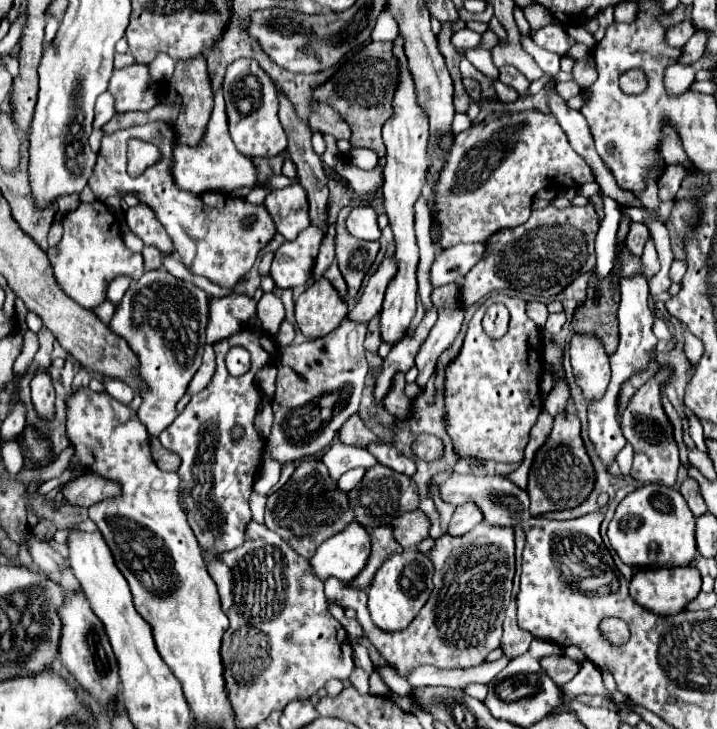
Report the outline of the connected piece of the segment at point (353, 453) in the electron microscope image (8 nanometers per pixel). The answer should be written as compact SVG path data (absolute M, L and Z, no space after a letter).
M335 441L331 445L331 449L321 459L327 465L333 479L339 479L345 471L349 471L353 467L369 469L369 467L375 467L379 463L367 449L357 449L357 447L345 445L341 441Z

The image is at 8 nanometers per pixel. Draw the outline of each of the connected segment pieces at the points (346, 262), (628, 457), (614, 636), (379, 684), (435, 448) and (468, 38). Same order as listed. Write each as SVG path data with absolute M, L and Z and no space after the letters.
M343 209L339 213L335 249L337 249L337 265L347 283L347 297L355 297L363 277L375 263L375 257L379 253L379 241L361 241L351 237L351 233L347 233L345 229L347 213L349 209Z
M627 443L627 445L619 451L619 455L617 455L617 463L619 463L619 469L621 469L621 475L623 475L623 477L629 477L631 461L633 461L633 449L631 449L631 445Z
M607 619L607 621L603 621L601 629L603 629L605 637L609 637L611 643L617 643L617 645L623 643L623 641L627 641L627 637L629 637L627 623L619 621L619 619Z
M373 671L371 677L369 677L369 693L373 693L373 695L385 695L387 691L389 691L389 687L383 683L383 679L377 675L377 671Z
M419 433L412 444L412 451L415 457L419 457L423 461L437 461L443 457L443 441L435 435Z
M461 29L461 31L453 33L453 37L451 37L451 45L455 49L471 49L471 47L477 47L479 41L481 41L481 35L471 29Z

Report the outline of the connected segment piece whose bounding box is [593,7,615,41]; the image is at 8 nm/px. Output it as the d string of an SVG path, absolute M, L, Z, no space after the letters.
M607 7L607 9L603 9L603 13L599 13L597 17L599 17L599 29L597 29L597 33L595 33L593 37L595 37L597 41L599 41L599 39L601 39L603 35L605 35L605 31L607 31L607 27L609 27L609 25L614 23L615 19L611 7Z

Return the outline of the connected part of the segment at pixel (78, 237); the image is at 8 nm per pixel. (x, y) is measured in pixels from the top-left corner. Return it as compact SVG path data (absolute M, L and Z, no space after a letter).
M101 201L81 203L77 211L71 211L63 217L63 237L59 245L47 249L47 257L53 267L57 285L81 307L95 309L105 301L107 285L117 277L129 277L137 281L143 275L143 257L133 253L121 239L119 221Z

